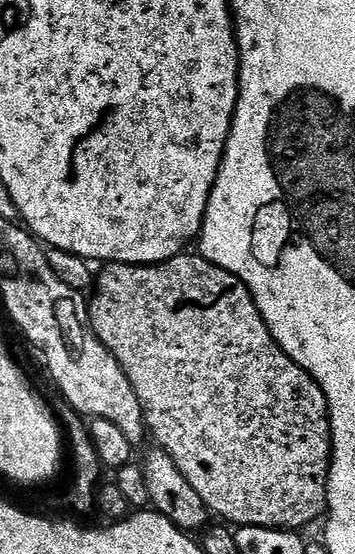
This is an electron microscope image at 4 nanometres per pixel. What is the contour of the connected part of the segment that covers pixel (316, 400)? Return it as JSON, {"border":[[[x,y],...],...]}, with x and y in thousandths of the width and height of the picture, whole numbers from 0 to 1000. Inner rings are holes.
{"border":[[[521,455],[521,457],[513,457],[513,458],[501,458],[501,460],[496,460],[496,464],[490,464],[490,466],[470,466],[470,468],[468,468],[468,471],[462,471],[462,473],[442,473],[442,475],[437,475],[437,477],[431,477],[431,478],[423,478],[423,480],[366,480],[366,478],[361,478],[361,475],[355,475],[355,473],[321,473],[321,475],[313,475],[313,477],[304,477],[304,478],[296,478],[296,480],[293,480],[293,482],[290,482],[290,486],[285,486],[285,487],[293,487],[293,489],[287,489],[287,491],[285,491],[285,495],[282,495],[282,491],[279,491],[279,495],[276,495],[276,500],[273,500],[273,502],[270,502],[270,504],[268,504],[268,509],[265,509],[265,529],[268,529],[268,527],[270,527],[270,532],[265,532],[265,534],[262,534],[262,538],[259,538],[259,545],[256,545],[256,538],[254,538],[254,551],[251,551],[251,552],[248,552],[248,554],[245,554],[245,560],[242,560],[242,574],[245,574],[245,579],[248,579],[248,581],[251,581],[251,583],[254,583],[254,587],[256,587],[256,590],[259,590],[259,601],[262,601],[262,603],[268,603],[268,605],[270,605],[270,612],[273,612],[273,614],[276,614],[276,616],[282,616],[282,617],[285,617],[285,619],[287,619],[287,621],[290,621],[290,623],[293,623],[293,625],[296,625],[296,626],[299,626],[299,628],[301,628],[301,632],[307,632],[307,635],[313,635],[313,639],[318,639],[318,641],[321,641],[321,643],[324,643],[324,646],[327,646],[327,648],[332,648],[332,650],[335,650],[335,652],[338,652],[338,661],[341,661],[341,664],[346,664],[346,666],[349,666],[349,670],[352,670],[352,671],[355,671],[355,679],[358,679],[358,681],[361,681],[361,684],[363,684],[363,686],[366,686],[366,693],[369,693],[369,695],[372,695],[372,699],[375,699],[375,700],[377,700],[377,708],[380,708],[380,709],[383,709],[383,713],[386,713],[386,715],[389,715],[389,722],[392,722],[392,724],[394,724],[394,727],[397,727],[397,729],[400,729],[400,736],[403,736],[403,738],[406,738],[406,765],[408,765],[408,771],[414,771],[414,774],[417,774],[417,776],[420,776],[420,778],[423,778],[423,783],[425,783],[425,789],[428,789],[428,783],[431,783],[431,787],[434,787],[434,789],[439,789],[439,791],[442,791],[442,794],[445,794],[445,796],[451,796],[451,798],[442,798],[442,800],[448,800],[448,803],[451,803],[451,805],[454,805],[454,807],[456,807],[456,810],[462,810],[462,814],[465,814],[465,816],[470,816],[470,818],[473,818],[473,819],[476,819],[476,823],[482,823],[482,825],[485,825],[485,829],[487,829],[487,830],[490,830],[490,838],[501,838],[501,845],[504,845],[504,847],[507,847],[507,850],[510,850],[510,852],[513,852],[513,859],[524,859],[524,866],[535,866],[535,881],[546,881],[546,888],[558,888],[558,895],[569,895],[569,903],[572,903],[572,904],[575,904],[575,906],[577,906],[577,908],[580,908],[580,912],[583,912],[583,913],[586,913],[586,917],[589,917],[589,922],[594,922],[594,926],[597,926],[597,928],[600,928],[600,930],[606,930],[606,933],[608,933],[608,928],[611,928],[611,931],[614,931],[614,933],[620,933],[620,935],[611,935],[611,937],[620,937],[620,939],[628,939],[628,940],[631,940],[631,942],[634,942],[634,944],[642,944],[642,946],[651,946],[651,948],[654,948],[654,949],[656,949],[656,951],[665,951],[665,953],[673,953],[673,951],[682,951],[682,949],[735,949],[735,951],[738,951],[738,953],[772,953],[772,955],[775,955],[775,957],[817,957],[817,958],[825,958],[825,960],[845,960],[845,958],[854,958],[854,955],[851,955],[851,953],[854,953],[854,949],[868,949],[868,948],[873,948],[873,946],[876,946],[876,942],[879,942],[879,940],[885,940],[885,939],[887,939],[887,935],[890,935],[890,933],[896,933],[896,931],[899,931],[899,928],[901,928],[901,933],[904,933],[904,930],[910,930],[910,928],[913,928],[913,926],[915,926],[915,922],[921,922],[921,917],[924,917],[924,843],[927,843],[927,839],[930,839],[930,836],[932,836],[932,832],[935,832],[935,769],[932,769],[932,765],[930,765],[930,764],[927,764],[927,762],[924,762],[924,724],[921,724],[921,722],[918,722],[918,715],[915,715],[915,713],[913,713],[913,709],[910,709],[910,708],[907,708],[907,700],[904,700],[904,699],[901,699],[901,697],[899,697],[899,695],[896,695],[896,693],[893,693],[893,691],[890,691],[890,688],[887,688],[887,686],[882,686],[882,684],[879,684],[879,681],[876,681],[876,679],[870,679],[870,675],[865,675],[865,671],[859,671],[859,668],[854,668],[854,666],[851,666],[851,662],[848,662],[848,661],[845,661],[845,659],[842,659],[842,657],[837,657],[837,655],[834,655],[834,653],[831,653],[831,652],[828,652],[828,650],[817,650],[817,643],[806,643],[806,635],[803,635],[803,634],[800,634],[800,632],[797,632],[797,630],[794,630],[794,626],[792,626],[792,625],[786,625],[786,621],[780,621],[780,619],[777,619],[777,617],[775,617],[775,616],[772,616],[772,614],[769,614],[769,612],[766,612],[766,603],[763,603],[763,599],[761,599],[761,597],[758,597],[758,596],[755,596],[755,587],[752,587],[752,585],[749,585],[749,583],[744,583],[744,572],[738,572],[738,569],[735,569],[735,567],[732,567],[732,565],[730,565],[730,563],[727,563],[727,556],[724,556],[724,554],[721,554],[721,545],[718,545],[718,542],[713,542],[713,538],[710,538],[710,529],[704,529],[704,525],[699,525],[699,522],[696,522],[696,520],[693,520],[693,513],[682,513],[682,505],[670,505],[670,498],[659,498],[659,496],[656,496],[656,495],[651,495],[651,493],[648,493],[648,491],[637,491],[637,489],[634,489],[634,487],[628,487],[628,486],[625,486],[625,484],[614,484],[614,482],[611,482],[611,480],[608,480],[608,478],[606,478],[606,477],[603,477],[603,475],[600,475],[600,473],[586,473],[586,471],[583,471],[583,469],[577,469],[577,466],[572,466],[572,462],[566,462],[566,460],[563,460],[563,458],[561,458],[561,457],[552,457],[552,455],[544,455],[544,458],[538,458],[538,455]]]}

